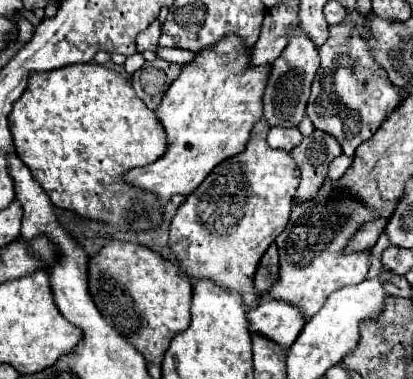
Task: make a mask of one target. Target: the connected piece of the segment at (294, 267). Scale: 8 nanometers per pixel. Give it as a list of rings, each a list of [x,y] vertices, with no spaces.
[[[326,178],[312,200],[292,206],[288,226],[276,238],[280,252],[280,280],[272,288],[270,296],[292,302],[306,318],[312,318],[322,308],[330,292],[362,282],[368,274],[372,252],[364,250],[346,254],[346,246],[352,236],[374,218],[378,218],[378,214],[372,208],[368,208],[362,200],[352,198],[348,190],[338,188],[334,180]]]

